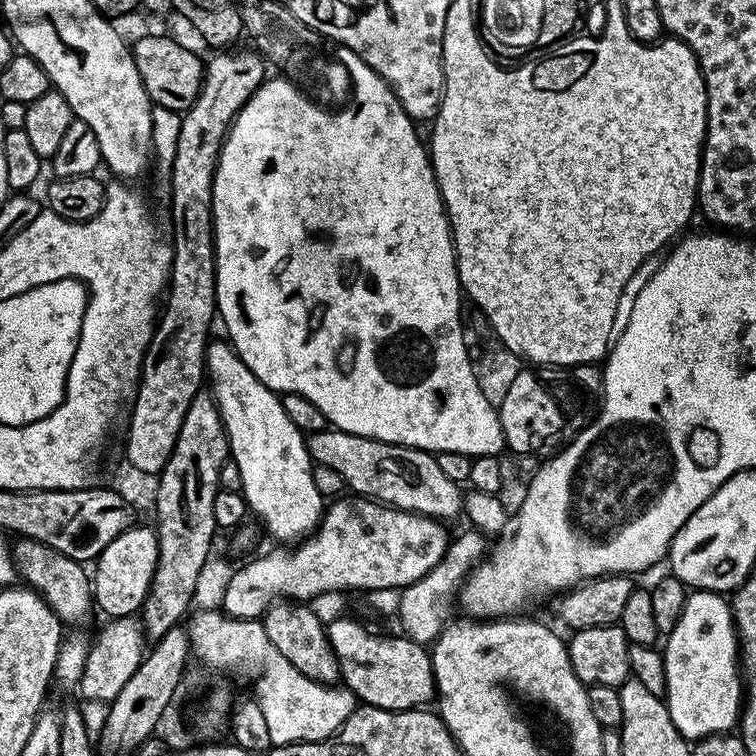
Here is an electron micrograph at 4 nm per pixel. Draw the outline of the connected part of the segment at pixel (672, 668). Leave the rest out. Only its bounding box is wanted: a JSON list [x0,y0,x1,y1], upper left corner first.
[662,591,742,742]

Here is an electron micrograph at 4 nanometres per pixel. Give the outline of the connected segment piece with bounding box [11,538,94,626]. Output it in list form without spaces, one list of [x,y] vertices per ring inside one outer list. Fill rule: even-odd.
[[[27,538],[17,539],[11,545],[11,550],[19,579],[27,587],[39,592],[48,605],[56,611],[57,618],[65,625],[80,626],[80,623],[91,612],[94,612],[92,576],[89,569],[88,572],[84,569],[87,567],[81,561],[74,558],[66,558],[66,554],[62,554],[42,542]]]

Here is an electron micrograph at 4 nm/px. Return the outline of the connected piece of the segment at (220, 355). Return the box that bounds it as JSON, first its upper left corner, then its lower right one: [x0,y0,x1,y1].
[206,338,326,542]

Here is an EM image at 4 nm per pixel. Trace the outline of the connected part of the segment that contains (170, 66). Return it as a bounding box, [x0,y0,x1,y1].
[131,34,205,113]

